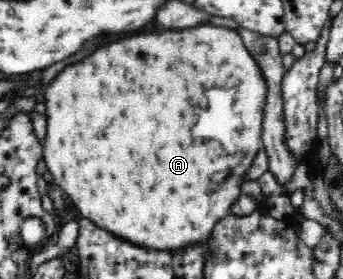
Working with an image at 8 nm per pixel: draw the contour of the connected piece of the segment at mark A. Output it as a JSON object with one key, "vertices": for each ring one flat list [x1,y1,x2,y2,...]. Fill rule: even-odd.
{"vertices":[[203,24,193,26,193,28,163,28,163,30,159,30,159,28,147,30,145,28,145,30,139,30,139,32,131,32,131,34,113,38,113,40,105,42,103,46,99,46,95,52,91,52,87,58,65,66,51,80,51,84,47,84,47,88,40,90,44,96,43,102,46,106,44,115,47,121,46,140,43,144,43,160,45,160,46,168,49,168,49,172,51,172,54,182,70,198,70,205,75,204,83,217,90,218,91,221,102,226,103,229,137,245,151,247,151,249,178,249,179,247,191,245,197,241,202,241,211,234,214,224,220,218,230,214,229,207,241,195,240,188,243,183,243,176,261,148,261,121,265,94,267,94,265,83,259,65,247,50,240,34,230,28,215,28,213,24],[215,82,237,82,237,96,239,96,239,82,241,82,241,88,243,88,241,92,243,92,243,102,245,102,245,120,242,120,243,130,235,130,234,132,234,142,237,142,235,154,229,154,223,148,221,142,195,138,193,132,191,132,191,128,197,122,195,108,207,104,205,90,211,88]]}

